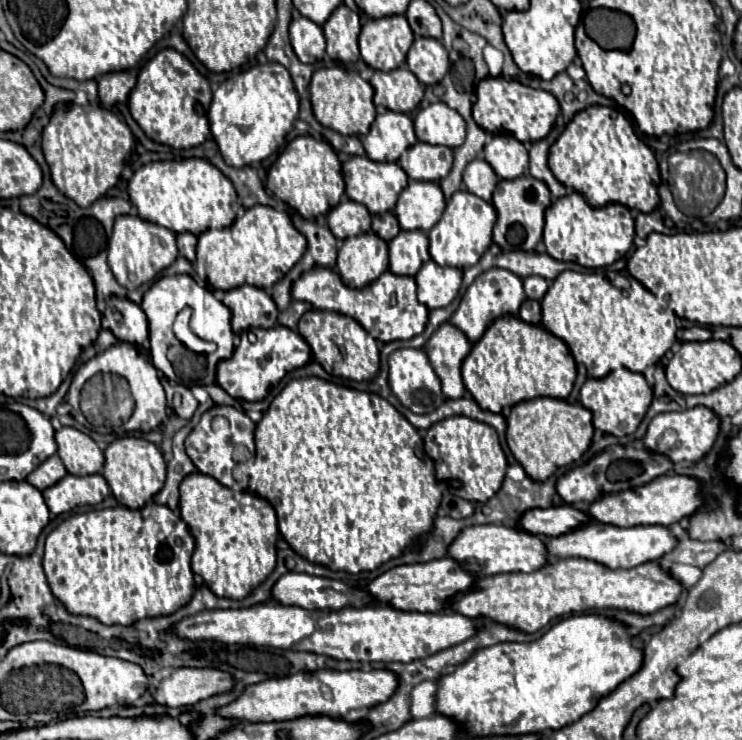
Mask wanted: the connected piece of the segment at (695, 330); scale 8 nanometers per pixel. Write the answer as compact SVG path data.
M694 325L694 327L688 327L688 329L682 329L682 339L684 341L706 341L710 337L712 337L712 333L710 333L708 327Z

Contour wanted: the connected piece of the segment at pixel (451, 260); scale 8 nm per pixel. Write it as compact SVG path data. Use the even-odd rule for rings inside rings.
M456 191L446 205L442 219L428 231L430 239L430 257L438 265L450 265L466 269L478 263L482 253L492 243L492 229L496 223L496 209L492 203L476 197L470 191Z

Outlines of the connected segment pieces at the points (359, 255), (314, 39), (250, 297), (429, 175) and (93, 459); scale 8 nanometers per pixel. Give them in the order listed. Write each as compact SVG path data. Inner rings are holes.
M374 231L348 237L338 251L336 271L348 287L364 287L388 269L388 243Z
M296 17L290 23L290 43L302 63L316 63L326 53L326 39L322 27L308 17Z
M240 285L224 293L224 305L232 311L232 329L246 331L252 327L274 327L276 325L276 303L260 287Z
M418 141L408 149L406 157L402 157L398 163L410 179L438 183L450 173L452 149L444 145L430 145Z
M62 427L60 431L56 431L56 443L58 455L66 465L68 473L90 475L102 471L104 453L96 445L96 441L86 433L74 427Z

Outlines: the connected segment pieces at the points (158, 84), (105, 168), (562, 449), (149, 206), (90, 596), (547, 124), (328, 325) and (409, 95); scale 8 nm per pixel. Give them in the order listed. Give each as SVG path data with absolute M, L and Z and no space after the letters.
M162 49L138 73L138 83L130 93L130 113L144 133L174 149L190 149L204 143L210 135L208 107L212 91L204 75L176 49Z
M70 105L68 109L58 109L42 131L42 151L50 165L52 181L80 207L88 207L116 185L132 147L134 135L130 127L100 105Z
M538 397L516 403L506 417L506 443L526 475L538 481L548 479L558 467L570 465L590 447L594 425L592 413L582 405L570 405L564 399Z
M206 159L146 163L132 175L128 193L142 219L162 225L174 233L190 231L200 235L210 227L228 227L240 209L240 199L230 179Z
M148 501L140 509L106 507L86 513L74 513L62 521L48 537L44 551L44 573L54 597L74 615L88 615L106 625L130 625L134 619L170 615L186 605L194 591L194 573L190 557L194 537L182 517L166 505Z
M486 77L476 87L476 103L472 105L474 121L480 129L492 133L510 133L518 141L538 141L544 139L558 115L560 107L554 95L542 89L532 89L522 85L520 81L506 79L506 77Z
M310 309L298 321L298 333L308 341L312 349L314 361L318 361L328 373L346 377L352 381L368 381L374 379L380 365L378 341L368 335L368 331L346 315L336 315L330 311Z
M396 67L392 71L374 71L370 85L374 87L374 103L392 111L408 113L418 107L424 97L424 85L408 67Z

